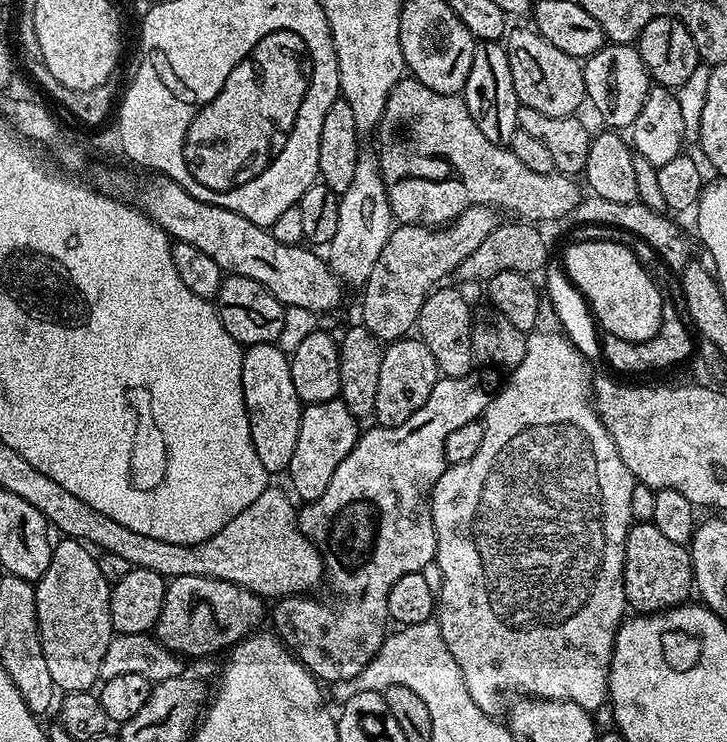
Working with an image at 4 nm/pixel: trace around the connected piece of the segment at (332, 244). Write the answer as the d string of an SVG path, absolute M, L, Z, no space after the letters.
M361 151L350 190L339 193L339 197L338 230L334 230L334 238L326 245L326 259L340 281L360 290L370 278L370 270L374 270L374 262L378 262L378 254L382 254L382 246L386 246L394 227L392 207L380 177L380 163L371 151Z

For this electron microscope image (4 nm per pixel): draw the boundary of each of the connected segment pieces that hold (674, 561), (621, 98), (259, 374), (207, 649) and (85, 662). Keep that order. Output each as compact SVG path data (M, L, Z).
M650 522L633 523L628 529L626 550L624 551L624 599L629 609L640 614L660 614L665 608L679 608L685 603L688 595L693 595L694 581L692 579L692 553L683 544L670 542Z
M608 42L604 48L585 59L582 67L587 103L596 107L597 114L608 123L605 125L609 129L631 129L634 118L638 118L638 110L642 110L646 102L650 87L650 77L640 57L639 47Z
M277 343L250 344L242 358L242 394L250 418L250 438L262 466L269 474L287 473L294 446L298 446L298 426L302 405L290 378L290 356Z
M173 576L167 581L164 589L164 601L162 602L162 614L158 614L158 622L154 629L154 635L160 641L160 645L169 648L171 652L181 657L208 656L211 652L220 652L231 649L232 645L239 644L246 636L265 623L265 601L255 596L250 590L238 586L234 582L219 580L213 576Z
M61 539L53 547L46 574L35 581L34 587L42 654L46 654L50 678L64 694L95 689L106 646L110 646L114 633L110 618L112 590L98 570L93 549L78 540Z

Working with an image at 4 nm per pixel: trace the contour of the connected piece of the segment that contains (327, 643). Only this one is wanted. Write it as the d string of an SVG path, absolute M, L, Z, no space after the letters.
M476 374L466 376L445 376L437 380L434 390L430 390L430 398L426 398L426 402L422 402L422 406L418 406L418 410L414 410L414 414L410 414L410 418L406 418L406 422L402 422L402 426L397 428L381 428L372 426L372 429L361 431L360 437L356 439L354 450L350 450L350 454L346 454L346 458L342 458L338 470L334 470L334 478L330 478L330 486L326 486L326 490L322 490L322 494L317 500L309 500L299 509L300 528L312 540L314 547L320 551L320 557L324 560L324 571L326 573L327 583L332 583L334 587L340 591L340 600L336 600L331 604L328 600L311 600L313 597L308 594L298 596L289 596L280 598L275 601L276 609L271 609L270 624L274 629L275 635L283 640L288 647L289 653L295 656L297 660L302 661L317 680L327 682L329 680L332 686L340 683L341 680L349 680L358 674L362 674L362 670L374 657L378 654L378 650L382 646L386 635L386 629L389 627L388 619L388 599L390 598L390 586L394 586L394 582L398 582L398 578L402 578L402 574L414 574L415 572L423 572L427 564L433 563L436 559L436 531L434 530L434 522L432 521L432 505L430 503L430 489L436 483L437 478L443 474L446 461L444 459L444 450L446 448L446 438L450 438L450 433L458 430L458 426L462 426L466 422L474 422L483 417L484 412L488 409L490 392L482 383L481 377Z

